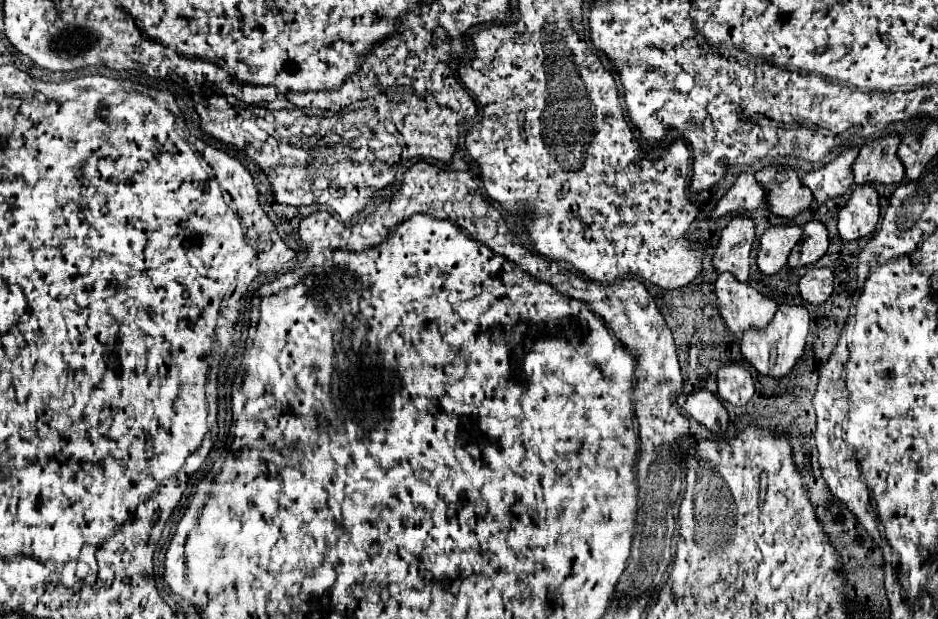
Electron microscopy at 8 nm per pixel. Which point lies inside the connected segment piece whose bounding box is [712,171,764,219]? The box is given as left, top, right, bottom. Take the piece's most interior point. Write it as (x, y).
(745, 196)

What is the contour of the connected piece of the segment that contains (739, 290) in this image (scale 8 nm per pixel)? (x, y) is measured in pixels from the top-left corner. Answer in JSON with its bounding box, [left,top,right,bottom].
[716,273,778,335]

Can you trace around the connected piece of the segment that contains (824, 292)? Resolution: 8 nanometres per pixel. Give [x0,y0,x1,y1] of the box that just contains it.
[800,267,834,303]

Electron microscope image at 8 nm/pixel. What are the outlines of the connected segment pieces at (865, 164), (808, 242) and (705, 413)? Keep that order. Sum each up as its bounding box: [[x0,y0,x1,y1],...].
[[854,133,904,183],[788,219,828,267],[682,389,728,433]]

